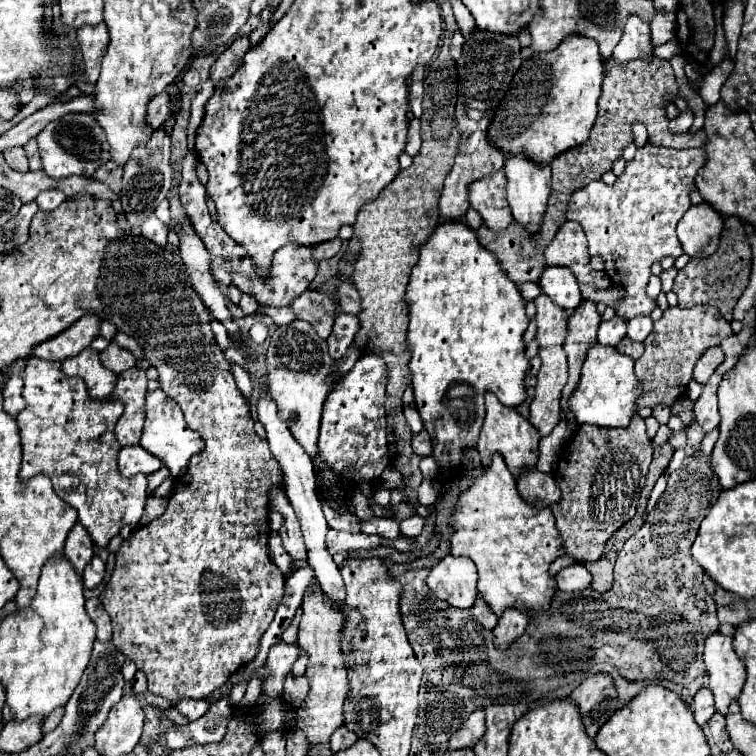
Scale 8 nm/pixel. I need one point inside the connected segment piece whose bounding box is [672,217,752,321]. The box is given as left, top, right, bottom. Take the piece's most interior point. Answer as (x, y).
(719, 280)

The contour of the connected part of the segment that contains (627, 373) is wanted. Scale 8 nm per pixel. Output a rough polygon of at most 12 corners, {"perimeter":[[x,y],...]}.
{"perimeter":[[596,343],[570,397],[578,423],[628,427],[634,359]]}

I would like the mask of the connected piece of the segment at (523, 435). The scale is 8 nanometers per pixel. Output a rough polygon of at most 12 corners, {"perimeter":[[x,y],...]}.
{"perimeter":[[486,395],[482,465],[500,453],[514,475],[538,463],[538,431]]}

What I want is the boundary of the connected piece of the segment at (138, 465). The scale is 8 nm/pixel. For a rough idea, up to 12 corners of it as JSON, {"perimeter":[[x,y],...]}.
{"perimeter":[[140,445],[122,447],[122,475],[156,473],[162,461]]}

